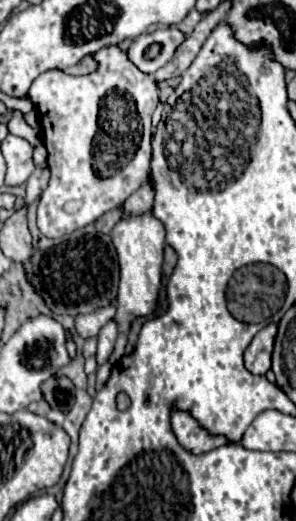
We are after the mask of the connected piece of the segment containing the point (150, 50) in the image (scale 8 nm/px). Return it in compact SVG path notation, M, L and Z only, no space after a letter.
M174 26L160 28L152 34L136 36L126 54L138 70L144 74L154 74L158 68L172 60L172 54L182 44L182 40L184 34Z

